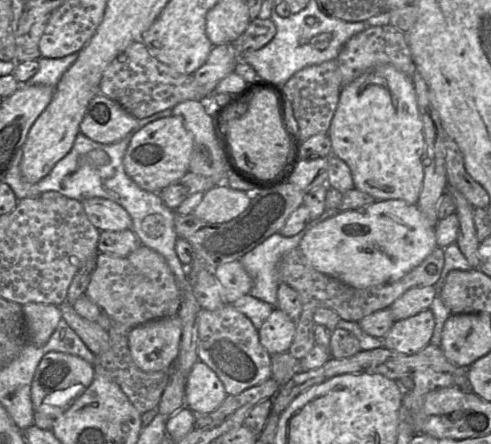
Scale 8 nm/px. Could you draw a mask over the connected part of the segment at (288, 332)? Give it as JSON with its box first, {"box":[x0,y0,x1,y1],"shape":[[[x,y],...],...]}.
{"box":[258,308,296,355],"shape":[[[274,308],[258,330],[259,341],[270,355],[288,352],[296,333],[296,321]]]}

